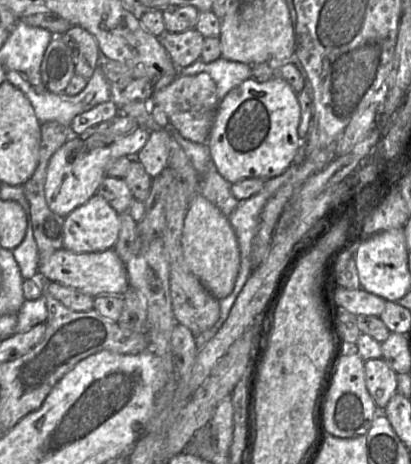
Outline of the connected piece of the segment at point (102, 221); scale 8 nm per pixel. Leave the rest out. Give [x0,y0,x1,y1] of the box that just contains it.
[63,194,120,253]

